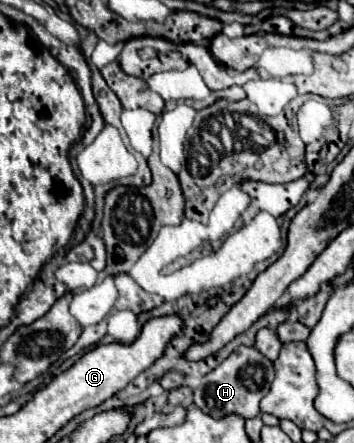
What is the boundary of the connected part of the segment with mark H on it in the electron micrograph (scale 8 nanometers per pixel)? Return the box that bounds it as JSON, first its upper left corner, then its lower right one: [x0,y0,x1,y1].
[194,347,274,419]

